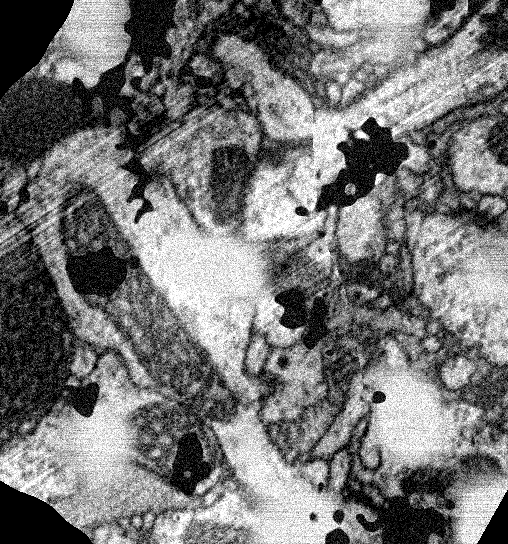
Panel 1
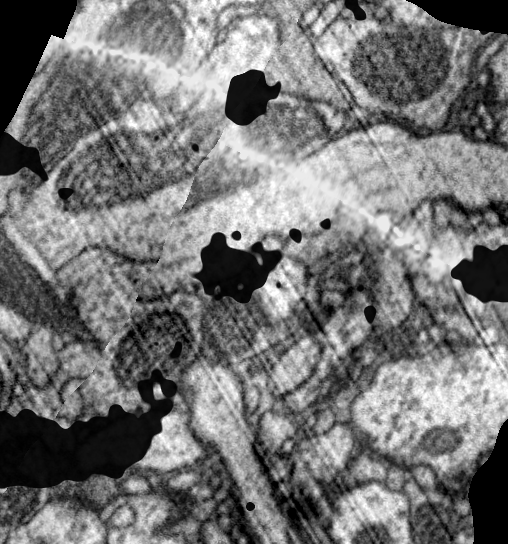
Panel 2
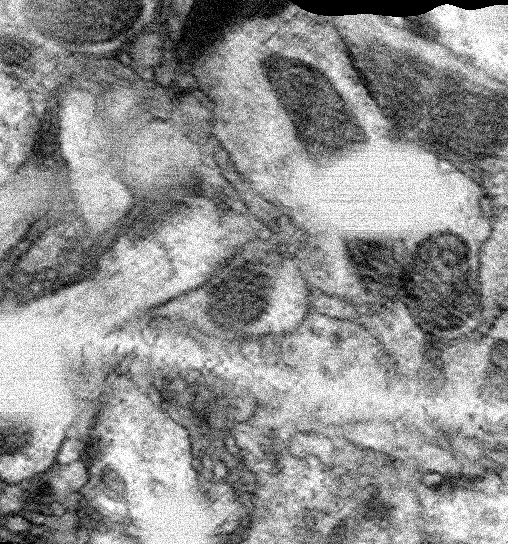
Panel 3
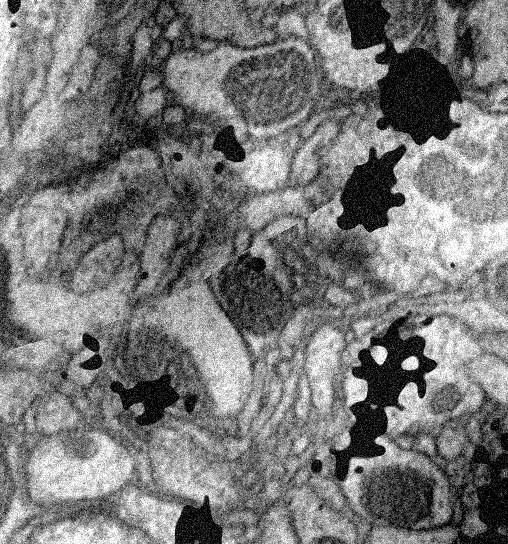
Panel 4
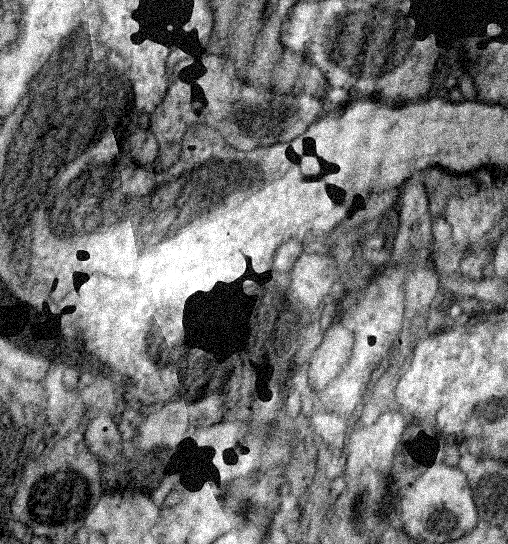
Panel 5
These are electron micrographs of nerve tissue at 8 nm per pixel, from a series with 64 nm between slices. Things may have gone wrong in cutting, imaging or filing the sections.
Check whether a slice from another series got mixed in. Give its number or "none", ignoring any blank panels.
none

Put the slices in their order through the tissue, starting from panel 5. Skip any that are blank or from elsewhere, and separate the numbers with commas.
5, 2, 1, 3, 4

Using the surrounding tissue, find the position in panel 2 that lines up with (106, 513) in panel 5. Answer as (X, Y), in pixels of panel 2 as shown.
(51, 521)

